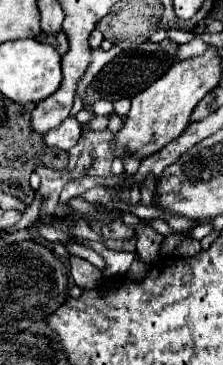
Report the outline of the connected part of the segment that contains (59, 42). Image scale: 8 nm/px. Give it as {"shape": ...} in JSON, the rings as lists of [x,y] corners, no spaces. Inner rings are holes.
{"shape":[[[40,33],[40,37],[42,37],[42,41],[54,45],[54,49],[56,49],[60,55],[64,55],[64,53],[68,51],[68,37],[66,37],[64,33],[58,33],[58,35],[44,35],[44,33]]]}

